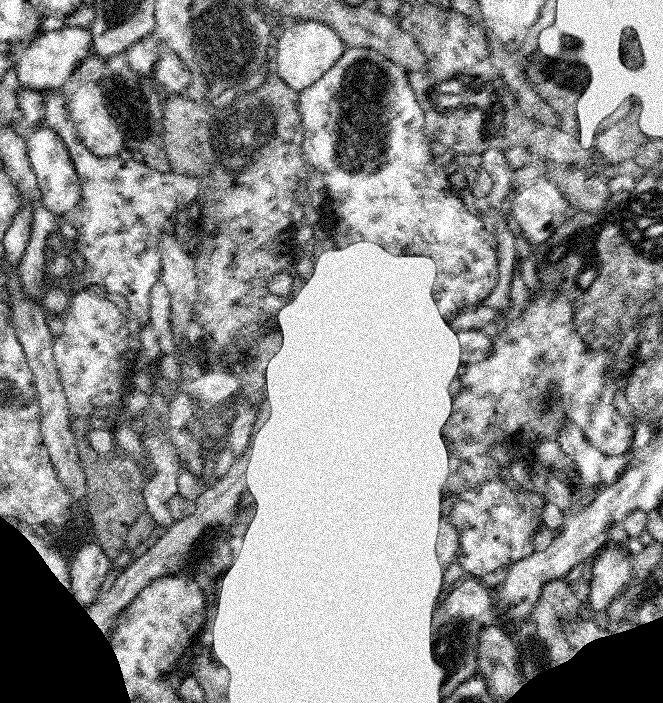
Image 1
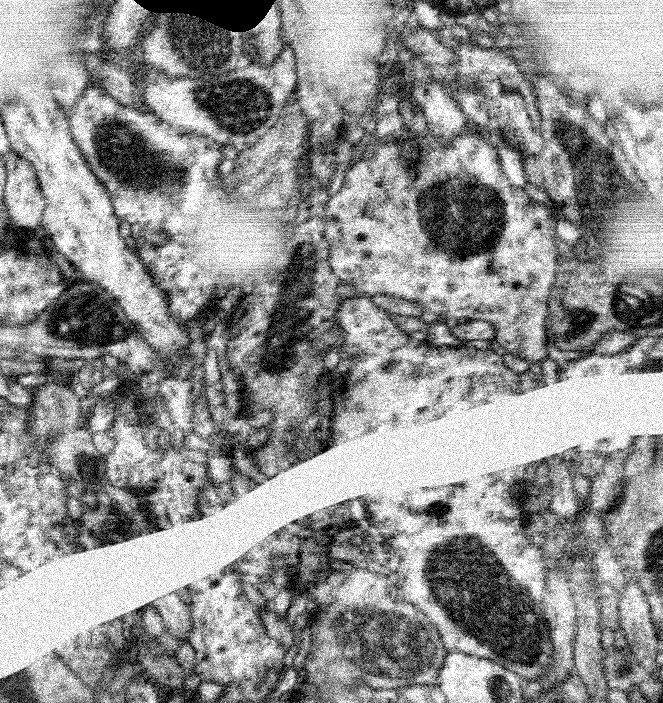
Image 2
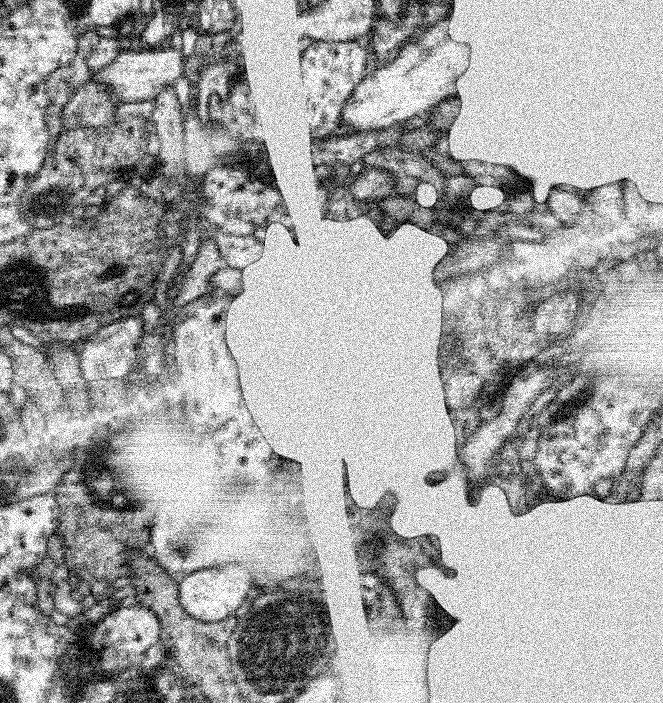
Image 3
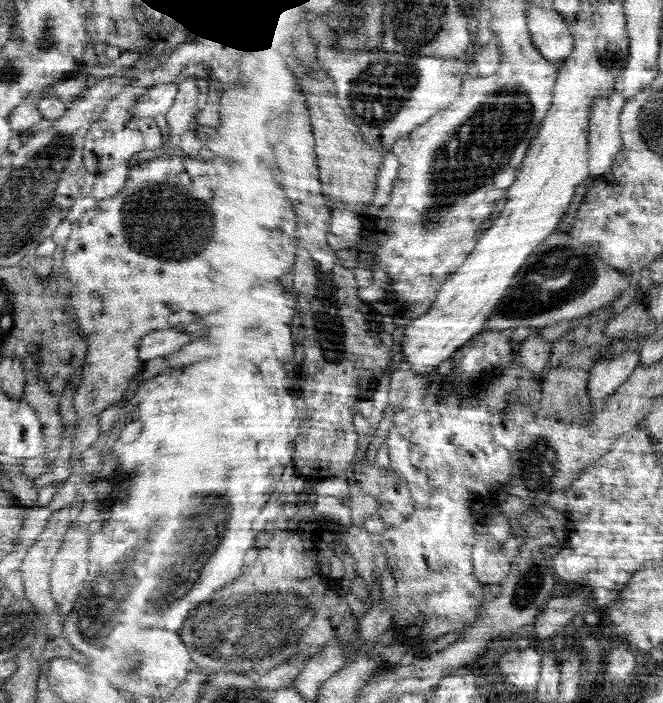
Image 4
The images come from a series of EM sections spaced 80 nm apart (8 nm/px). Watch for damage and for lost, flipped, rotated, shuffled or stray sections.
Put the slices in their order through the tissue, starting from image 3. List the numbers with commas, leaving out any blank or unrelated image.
3, 1, 2, 4

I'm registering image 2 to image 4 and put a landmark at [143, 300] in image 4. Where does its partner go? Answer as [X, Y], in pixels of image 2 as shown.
[492, 296]

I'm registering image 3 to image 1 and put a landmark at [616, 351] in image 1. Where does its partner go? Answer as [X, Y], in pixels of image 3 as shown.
[130, 192]

